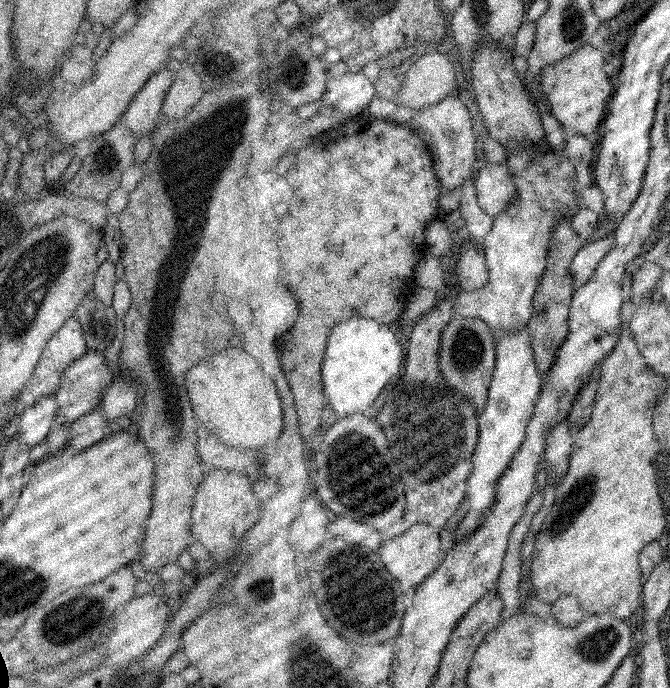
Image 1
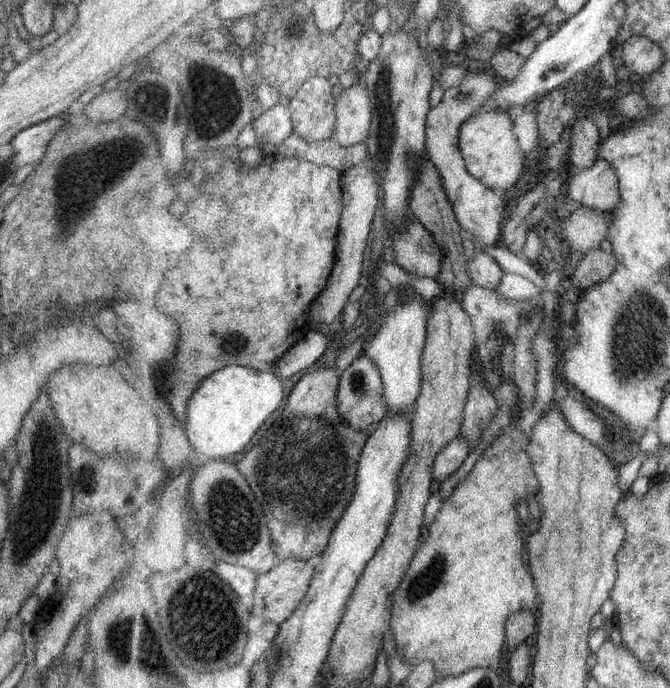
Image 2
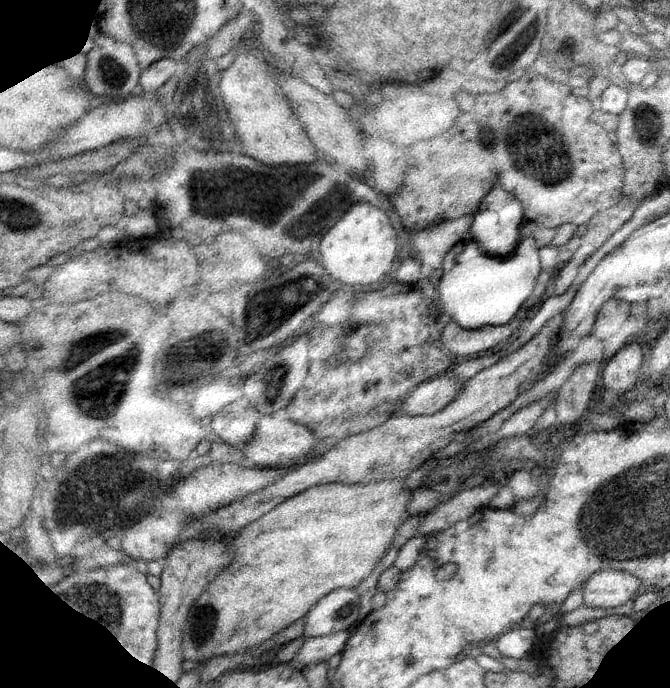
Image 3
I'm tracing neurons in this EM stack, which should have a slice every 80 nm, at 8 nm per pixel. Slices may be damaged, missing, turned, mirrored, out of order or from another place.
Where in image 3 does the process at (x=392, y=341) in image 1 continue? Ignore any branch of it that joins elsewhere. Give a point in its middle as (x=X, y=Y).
(x=362, y=249)

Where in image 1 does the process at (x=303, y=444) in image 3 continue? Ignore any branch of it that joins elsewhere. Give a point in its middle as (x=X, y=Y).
(x=413, y=556)

